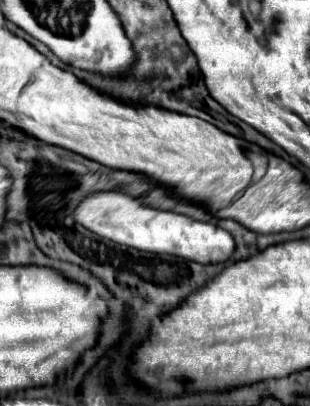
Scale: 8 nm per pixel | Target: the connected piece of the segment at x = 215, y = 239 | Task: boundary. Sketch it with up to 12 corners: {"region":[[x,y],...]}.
{"region":[[122,192],[88,196],[90,232],[198,264],[234,250],[220,226],[154,210]]}

